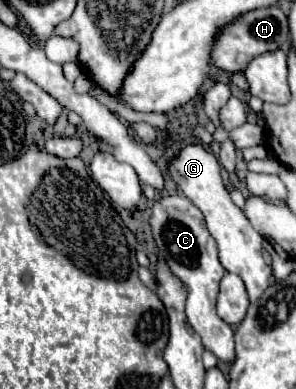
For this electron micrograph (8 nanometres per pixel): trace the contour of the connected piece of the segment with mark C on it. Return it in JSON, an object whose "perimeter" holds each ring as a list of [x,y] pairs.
{"perimeter":[[[171,193],[159,197],[151,207],[149,217],[151,233],[155,245],[169,265],[171,273],[179,277],[187,289],[187,319],[195,333],[203,339],[203,347],[211,351],[221,363],[231,365],[235,361],[235,335],[233,329],[217,315],[215,301],[219,295],[219,281],[227,273],[217,259],[217,247],[207,247],[211,243],[211,233],[207,233],[203,213],[181,193]]]}

